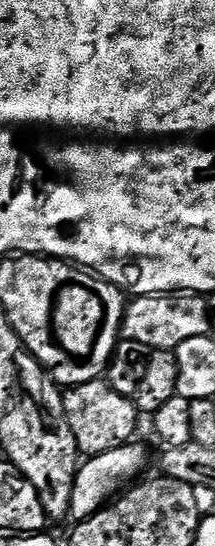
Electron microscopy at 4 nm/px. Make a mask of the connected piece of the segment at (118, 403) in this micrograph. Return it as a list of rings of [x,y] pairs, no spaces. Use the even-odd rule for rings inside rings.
[[[106,380],[90,381],[68,388],[63,393],[63,406],[80,454],[95,457],[99,453],[113,451],[128,444],[134,438],[131,436],[135,433],[135,417],[137,418],[135,402],[130,397],[117,395],[117,391],[113,391]]]

